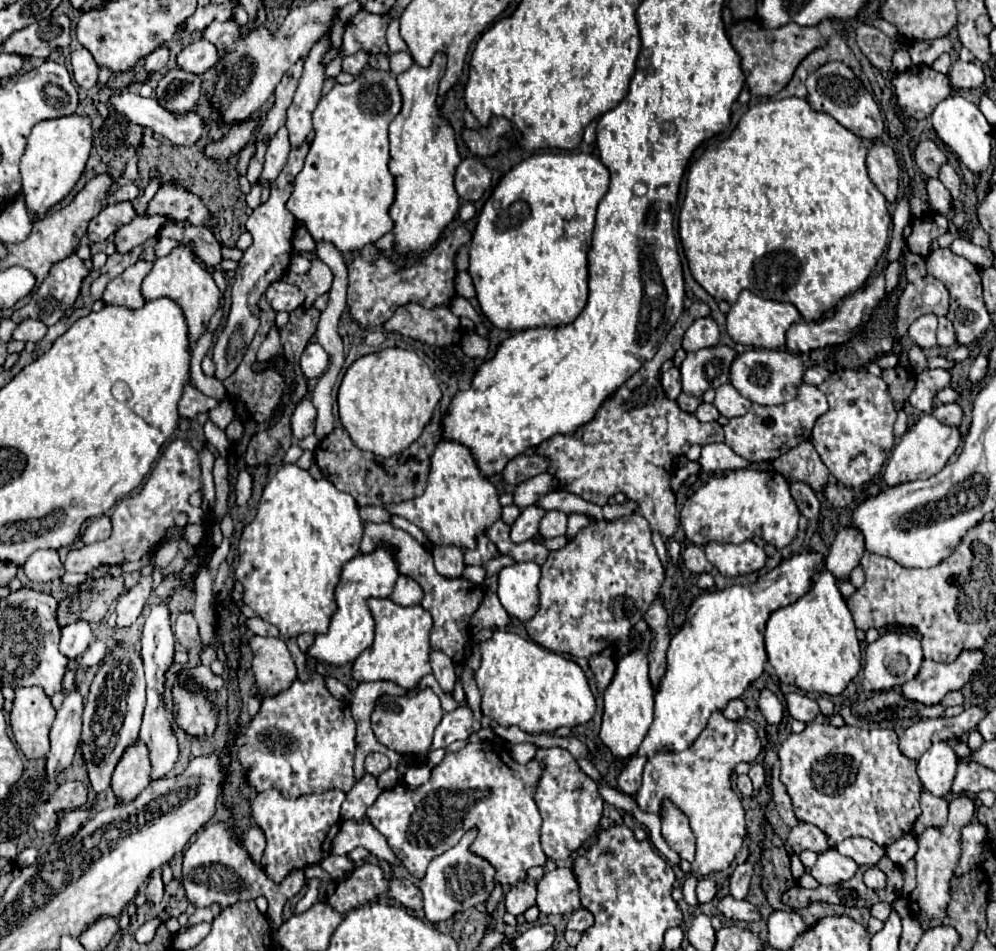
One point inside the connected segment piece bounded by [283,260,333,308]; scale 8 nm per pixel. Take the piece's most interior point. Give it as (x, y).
(317, 281)

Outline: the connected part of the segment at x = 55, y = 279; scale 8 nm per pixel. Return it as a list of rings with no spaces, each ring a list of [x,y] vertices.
[[[75,254],[69,256],[69,258],[65,258],[65,260],[61,260],[61,262],[57,262],[51,268],[51,272],[45,278],[45,282],[31,294],[29,304],[17,310],[17,316],[13,316],[15,322],[23,322],[25,318],[35,318],[35,320],[45,322],[47,326],[53,326],[65,314],[65,310],[69,306],[73,306],[73,302],[79,296],[81,282],[87,278],[89,272],[91,272],[91,260],[79,260]]]

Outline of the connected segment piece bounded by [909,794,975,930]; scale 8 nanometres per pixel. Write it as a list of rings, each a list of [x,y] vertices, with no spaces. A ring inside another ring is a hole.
[[[959,794],[949,804],[947,824],[941,830],[927,828],[917,838],[917,844],[919,844],[919,850],[915,854],[915,860],[917,860],[917,886],[909,894],[909,910],[911,910],[913,918],[923,926],[923,930],[939,926],[945,918],[945,910],[947,910],[947,904],[951,900],[949,880],[953,878],[957,858],[961,856],[961,830],[963,830],[963,826],[967,826],[971,822],[973,814],[975,814],[973,800],[967,798],[965,794]]]

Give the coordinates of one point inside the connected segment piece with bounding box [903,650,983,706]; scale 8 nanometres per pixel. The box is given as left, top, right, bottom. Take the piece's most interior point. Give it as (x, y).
(934, 680)

